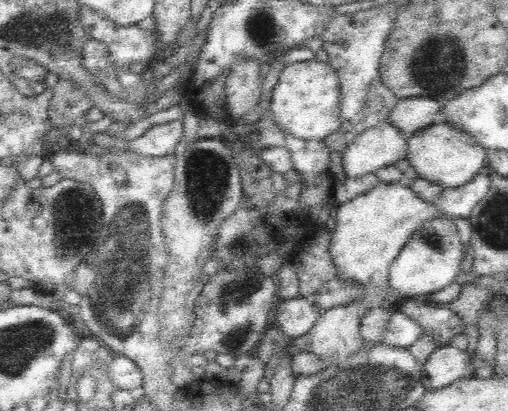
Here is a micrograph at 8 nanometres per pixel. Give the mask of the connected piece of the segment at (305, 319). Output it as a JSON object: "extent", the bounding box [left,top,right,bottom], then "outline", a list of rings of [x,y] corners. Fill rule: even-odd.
{"extent":[274,297,320,339],"outline":[[[302,297],[278,300],[274,326],[279,326],[285,336],[294,339],[303,336],[320,314],[312,301]]]}

